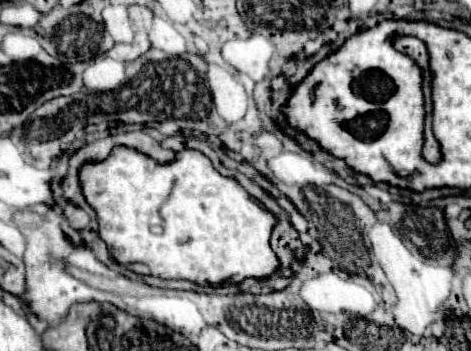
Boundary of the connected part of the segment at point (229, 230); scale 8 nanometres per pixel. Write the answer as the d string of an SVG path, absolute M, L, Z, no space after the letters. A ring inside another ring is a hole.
M113 147L113 151L109 153L107 159L103 161L87 161L81 165L79 169L79 181L81 181L81 193L85 197L85 201L95 209L97 213L97 223L99 223L99 237L107 243L107 249L111 253L111 257L121 263L121 265L129 265L129 263L143 263L149 267L151 275L157 275L157 277L163 277L163 279L187 279L187 281L193 281L197 285L219 285L219 283L241 283L243 279L247 277L257 277L257 279L263 279L263 277L269 277L277 267L279 267L279 259L277 255L273 253L271 245L269 245L269 237L271 237L271 229L275 225L275 217L265 211L259 201L255 201L235 179L231 177L223 177L215 171L215 167L211 165L211 161L199 153L199 151L193 151L193 149L183 149L175 155L175 159L171 163L157 163L155 159L147 157L145 153L139 153L135 149L129 149L129 147ZM165 181L173 181L173 187L165 199Z

